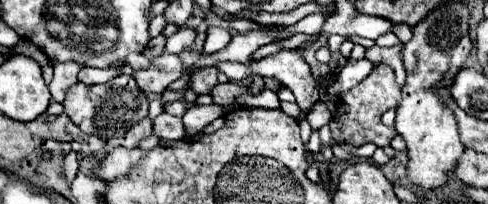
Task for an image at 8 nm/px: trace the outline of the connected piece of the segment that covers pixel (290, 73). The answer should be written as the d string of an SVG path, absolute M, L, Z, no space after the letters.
M301 44L299 48L293 48L293 50L281 50L277 54L271 54L259 62L251 62L251 64L239 64L239 62L219 62L217 68L221 72L225 72L229 76L229 80L245 80L249 78L251 74L257 74L257 76L263 76L263 78L277 78L285 88L289 88L295 98L297 98L297 104L302 111L302 114L296 118L296 121L299 123L304 119L309 111L309 108L319 100L319 88L317 88L317 80L313 78L311 74L311 68L309 64L305 62L303 54L301 54L301 48L305 44Z

